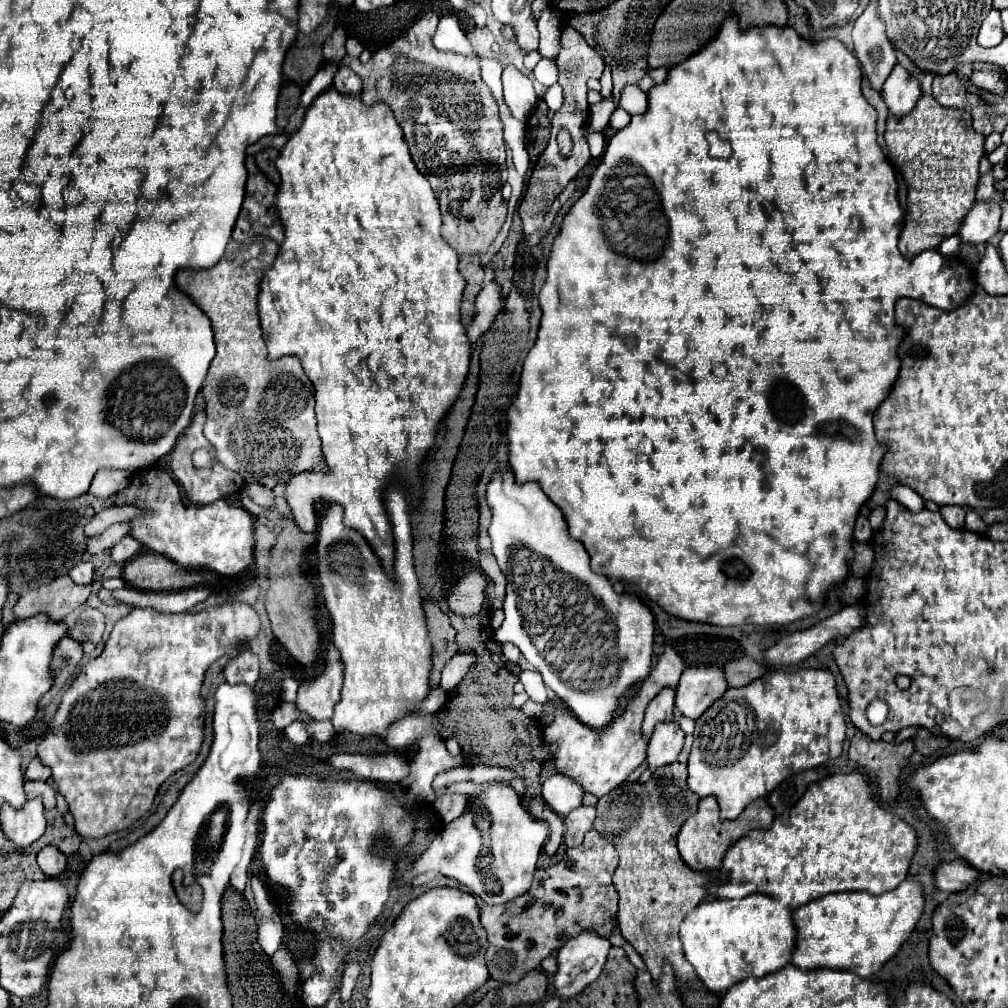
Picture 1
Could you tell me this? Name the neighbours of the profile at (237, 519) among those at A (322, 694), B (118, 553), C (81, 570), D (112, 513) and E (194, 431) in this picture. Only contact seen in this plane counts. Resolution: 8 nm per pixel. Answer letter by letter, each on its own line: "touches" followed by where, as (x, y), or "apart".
A: apart
B: touches (138, 540)
C: apart
D: touches (131, 505)
E: touches (187, 498)

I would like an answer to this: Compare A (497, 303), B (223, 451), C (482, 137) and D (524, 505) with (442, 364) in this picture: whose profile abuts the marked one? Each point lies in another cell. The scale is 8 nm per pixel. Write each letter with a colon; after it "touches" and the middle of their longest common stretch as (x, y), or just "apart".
A: touches (468, 337)
B: touches (288, 354)
C: touches (415, 167)
D: apart

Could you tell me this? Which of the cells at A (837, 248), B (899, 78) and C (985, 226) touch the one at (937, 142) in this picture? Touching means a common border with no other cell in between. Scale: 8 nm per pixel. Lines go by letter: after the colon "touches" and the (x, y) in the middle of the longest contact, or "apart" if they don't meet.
A: touches (899, 248)
B: touches (906, 113)
C: touches (965, 216)

